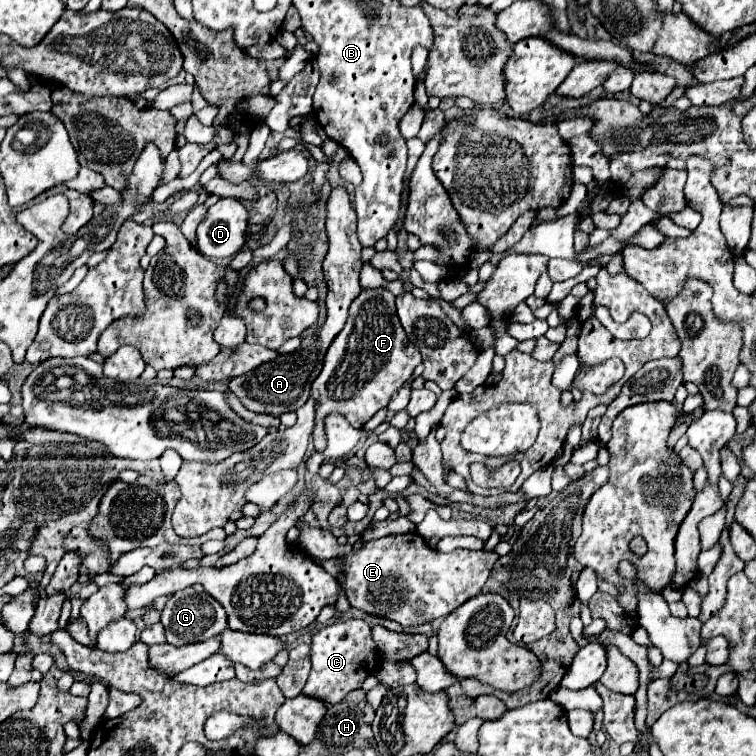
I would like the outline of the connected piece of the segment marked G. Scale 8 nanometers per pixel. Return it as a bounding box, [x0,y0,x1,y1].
[161,588,227,646]

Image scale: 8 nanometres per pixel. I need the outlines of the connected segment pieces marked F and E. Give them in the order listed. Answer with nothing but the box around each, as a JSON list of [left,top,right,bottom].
[[311,288,421,452],[343,532,499,626]]

